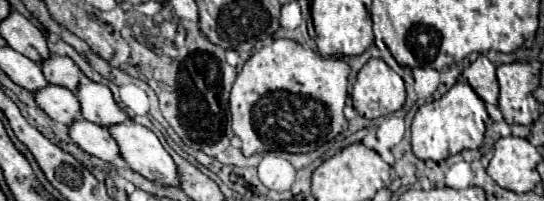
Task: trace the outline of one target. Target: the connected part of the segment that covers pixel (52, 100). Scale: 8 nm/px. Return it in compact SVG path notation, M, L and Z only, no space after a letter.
M48 84L34 92L36 104L54 120L68 126L72 116L80 116L80 104L76 104L76 96L64 86Z

